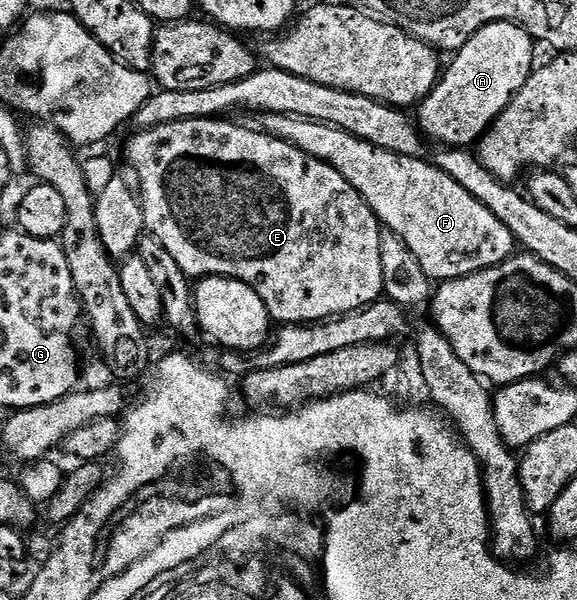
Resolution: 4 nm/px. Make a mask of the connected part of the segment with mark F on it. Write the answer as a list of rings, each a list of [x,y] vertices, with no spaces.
[[[260,114],[258,120],[259,129],[265,134],[292,142],[302,152],[330,163],[368,201],[381,223],[402,239],[428,277],[437,283],[451,282],[454,278],[467,278],[469,274],[477,274],[480,270],[497,266],[499,262],[505,262],[507,258],[512,257],[514,239],[510,228],[506,228],[506,224],[502,224],[502,220],[498,220],[498,216],[494,216],[490,208],[474,200],[474,196],[470,196],[470,192],[466,192],[462,184],[458,184],[431,161],[424,162],[423,157],[407,158],[383,150],[354,137],[350,132],[340,130],[336,126],[327,126],[324,122],[310,122],[292,118],[288,114]]]

